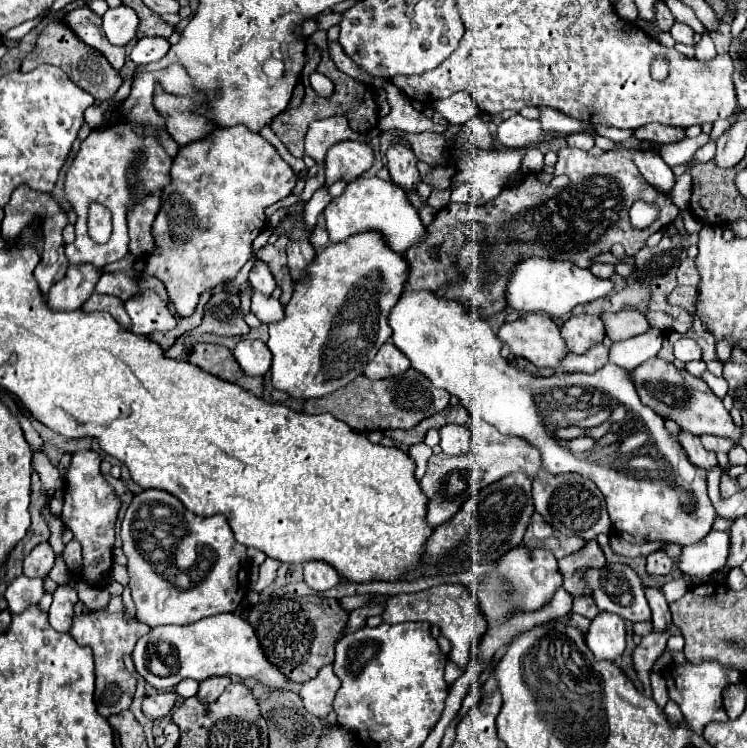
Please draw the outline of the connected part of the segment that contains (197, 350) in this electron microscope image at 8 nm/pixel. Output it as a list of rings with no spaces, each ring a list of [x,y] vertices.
[[[195,344],[187,362],[203,368],[205,372],[219,376],[227,382],[235,382],[245,390],[251,390],[255,396],[263,396],[263,376],[247,376],[239,368],[231,350],[217,344]]]

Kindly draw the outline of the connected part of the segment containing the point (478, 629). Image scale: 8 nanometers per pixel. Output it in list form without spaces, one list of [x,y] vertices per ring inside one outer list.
[[[439,584],[424,591],[391,596],[386,600],[382,618],[383,622],[388,624],[398,624],[405,620],[427,620],[431,624],[439,624],[441,634],[453,646],[449,660],[453,660],[463,670],[469,668],[469,662],[471,662],[469,652],[473,642],[477,642],[487,630],[487,620],[477,610],[471,590],[463,584]]]

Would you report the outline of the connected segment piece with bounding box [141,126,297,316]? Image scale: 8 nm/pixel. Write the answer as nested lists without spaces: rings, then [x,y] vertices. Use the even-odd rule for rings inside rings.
[[[233,126],[227,130],[217,128],[215,134],[179,148],[169,176],[171,184],[163,188],[161,208],[151,228],[155,250],[145,254],[141,260],[145,264],[143,272],[155,276],[167,288],[167,296],[175,306],[175,312],[179,316],[191,316],[199,302],[197,298],[203,292],[219,284],[227,284],[247,264],[251,258],[251,244],[267,224],[265,208],[287,198],[297,184],[297,176],[277,150],[261,138],[261,134],[251,134],[245,126]]]

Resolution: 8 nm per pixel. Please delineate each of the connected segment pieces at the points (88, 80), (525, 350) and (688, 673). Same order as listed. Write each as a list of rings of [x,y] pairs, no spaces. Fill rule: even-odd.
[[[51,18],[43,30],[39,32],[37,36],[37,44],[35,48],[25,56],[23,64],[21,64],[21,72],[31,72],[33,68],[41,66],[41,64],[53,64],[53,66],[59,66],[63,72],[69,74],[69,78],[79,86],[83,88],[85,92],[89,92],[95,100],[99,102],[105,102],[109,98],[115,96],[115,92],[119,90],[119,86],[123,84],[123,78],[119,76],[119,72],[107,62],[107,58],[91,48],[89,44],[85,44],[81,38],[75,36],[75,32],[71,32],[69,26],[65,26],[63,18]]]
[[[523,314],[513,322],[505,322],[497,338],[505,342],[513,354],[519,354],[535,366],[559,368],[561,360],[569,354],[559,334],[559,326],[543,314]]]
[[[703,660],[699,664],[669,664],[667,668],[663,668],[663,676],[667,680],[667,688],[669,688],[669,700],[673,700],[687,722],[689,730],[695,732],[703,732],[703,728],[717,720],[717,722],[727,722],[727,712],[723,708],[723,690],[729,686],[729,670],[731,666],[723,666],[715,660]]]

